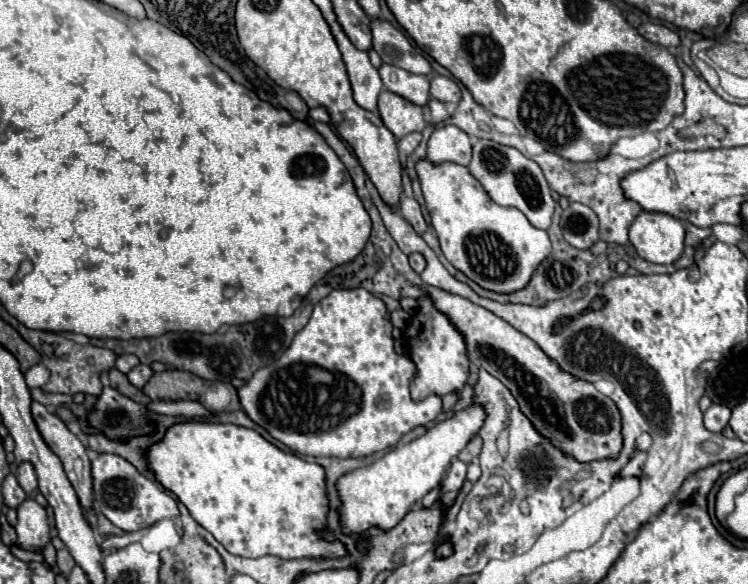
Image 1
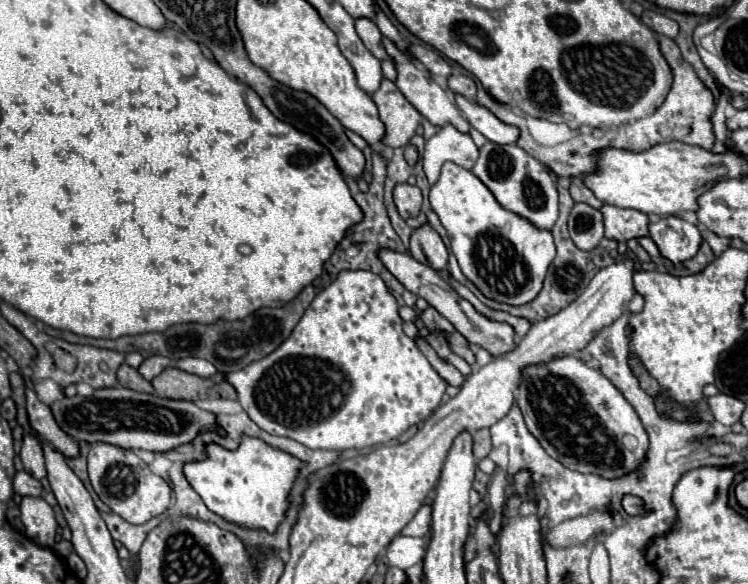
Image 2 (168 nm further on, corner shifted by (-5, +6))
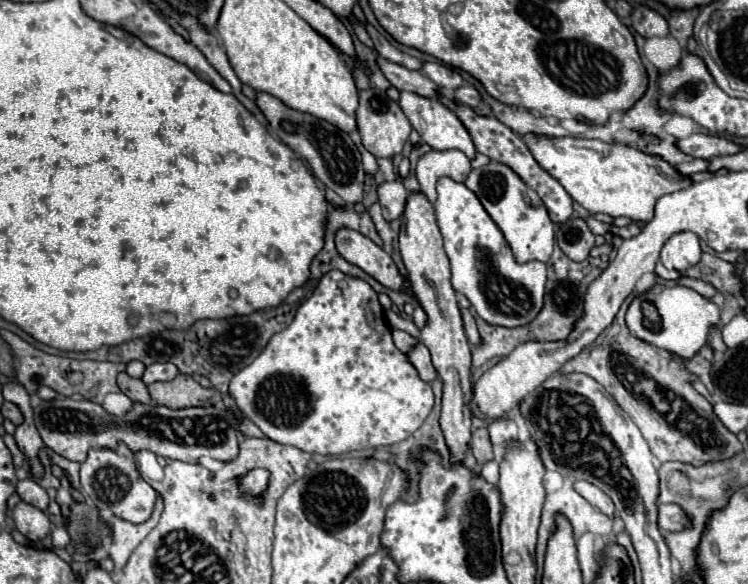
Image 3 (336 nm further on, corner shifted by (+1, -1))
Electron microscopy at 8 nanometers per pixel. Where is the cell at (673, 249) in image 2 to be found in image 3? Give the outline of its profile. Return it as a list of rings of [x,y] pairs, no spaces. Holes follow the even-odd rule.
[[[691,231],[671,235],[671,239],[667,239],[667,243],[661,249],[661,263],[667,269],[675,269],[679,273],[697,265],[699,257],[701,257],[699,237]]]

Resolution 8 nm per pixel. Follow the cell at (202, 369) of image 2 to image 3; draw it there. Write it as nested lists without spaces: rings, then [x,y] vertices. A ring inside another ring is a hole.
[[[329,271],[321,277],[317,289],[313,291],[313,295],[297,309],[297,315],[293,319],[293,323],[281,331],[275,333],[271,337],[271,341],[267,343],[267,347],[263,349],[263,353],[251,363],[247,365],[243,371],[239,371],[231,383],[229,383],[229,395],[235,399],[237,409],[251,419],[263,433],[265,437],[269,437],[275,443],[283,443],[283,445],[293,445],[301,451],[307,453],[321,453],[321,455],[345,455],[351,451],[361,451],[361,449],[375,449],[375,447],[389,447],[395,445],[407,437],[411,437],[427,419],[427,415],[433,409],[433,389],[429,383],[425,383],[417,369],[413,367],[413,363],[407,359],[405,353],[401,353],[395,345],[393,345],[393,337],[391,337],[391,329],[385,321],[385,311],[379,303],[377,293],[373,291],[373,287],[363,281],[363,279],[355,279],[351,275],[343,275],[341,271]]]

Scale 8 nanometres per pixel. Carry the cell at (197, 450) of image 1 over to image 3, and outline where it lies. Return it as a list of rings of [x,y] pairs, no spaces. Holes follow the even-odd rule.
[[[251,469],[247,471],[247,475],[237,477],[239,483],[239,491],[247,497],[259,497],[263,495],[263,491],[267,491],[267,483],[269,483],[269,471],[263,469]]]

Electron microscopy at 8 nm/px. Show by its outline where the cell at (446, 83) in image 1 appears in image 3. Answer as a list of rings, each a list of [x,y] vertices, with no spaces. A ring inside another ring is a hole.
[[[461,85],[459,89],[455,89],[453,97],[455,97],[459,103],[469,105],[469,107],[481,105],[481,95],[479,95],[479,91],[477,91],[475,87],[469,87],[469,85]]]

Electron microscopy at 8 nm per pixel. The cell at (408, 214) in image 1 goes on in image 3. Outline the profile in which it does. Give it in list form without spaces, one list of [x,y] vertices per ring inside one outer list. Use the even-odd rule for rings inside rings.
[[[387,181],[387,183],[377,187],[377,193],[379,193],[379,203],[383,209],[385,221],[399,219],[405,211],[405,203],[409,197],[403,183],[401,181]]]

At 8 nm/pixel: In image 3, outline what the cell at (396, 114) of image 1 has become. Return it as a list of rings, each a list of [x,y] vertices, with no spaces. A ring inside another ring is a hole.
[[[369,87],[365,91],[359,91],[359,109],[357,109],[357,125],[363,139],[365,149],[375,157],[393,157],[403,151],[403,145],[409,139],[411,123],[401,111],[399,103],[389,99],[385,91]]]

